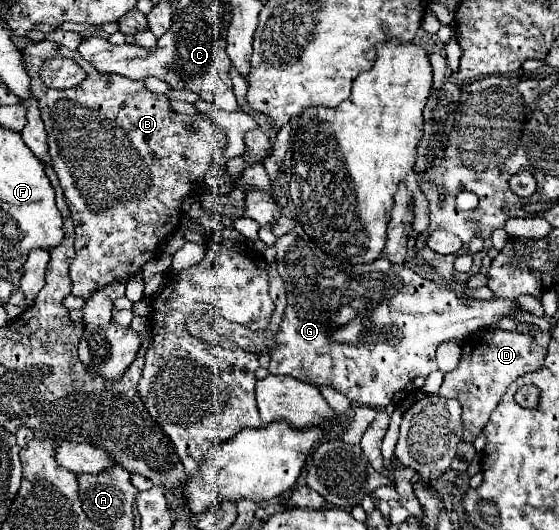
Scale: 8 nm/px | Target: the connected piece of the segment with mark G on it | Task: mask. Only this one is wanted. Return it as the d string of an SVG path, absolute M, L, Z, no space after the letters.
M295 222L291 232L279 236L273 248L277 250L277 270L287 290L287 308L281 328L273 334L269 374L289 374L317 388L331 386L349 400L373 408L385 408L405 400L415 390L415 378L417 388L421 388L425 378L437 370L435 350L439 344L463 340L499 318L511 316L515 308L543 316L543 306L535 298L519 298L519 302L503 302L503 298L461 300L447 284L427 280L409 266L393 264L387 258L379 258L373 264L349 264L341 258L331 258L311 242L299 222Z

